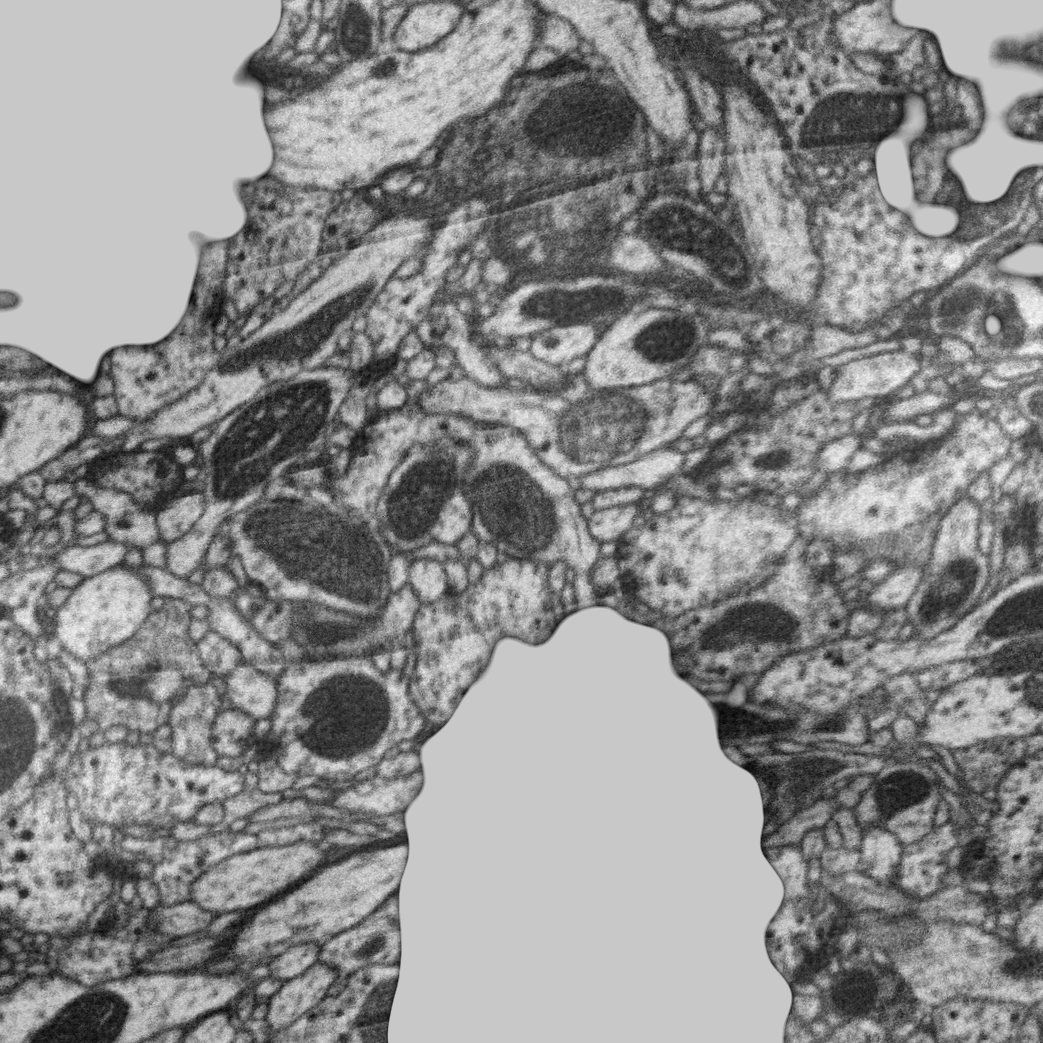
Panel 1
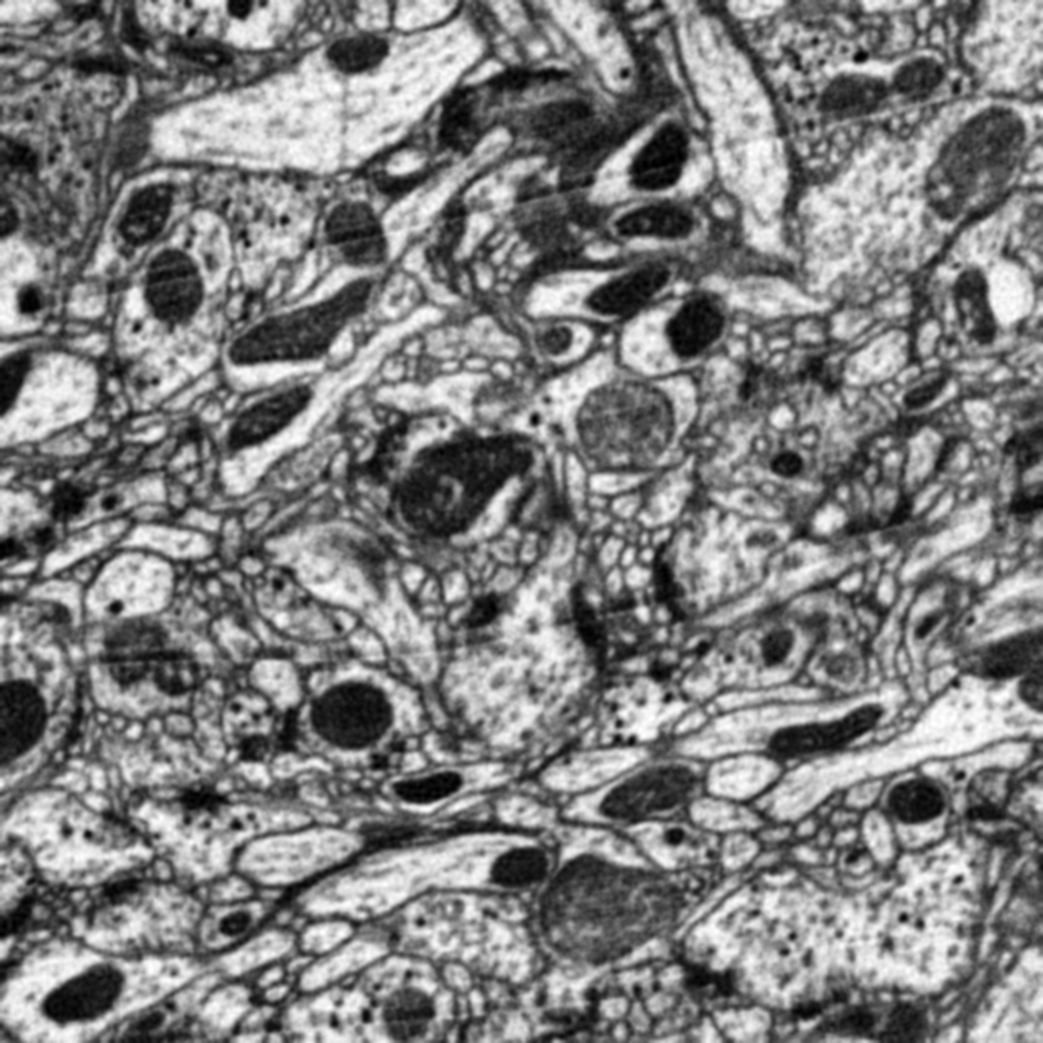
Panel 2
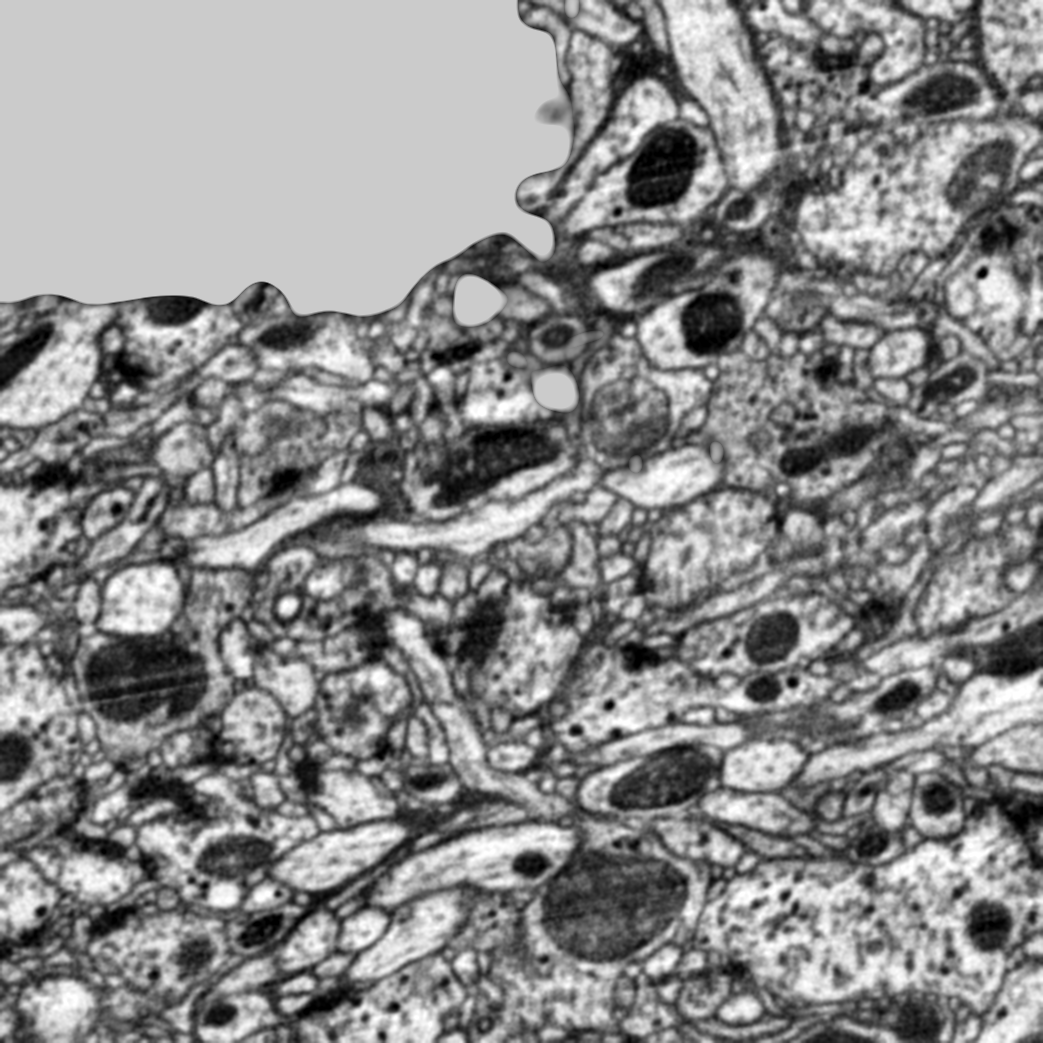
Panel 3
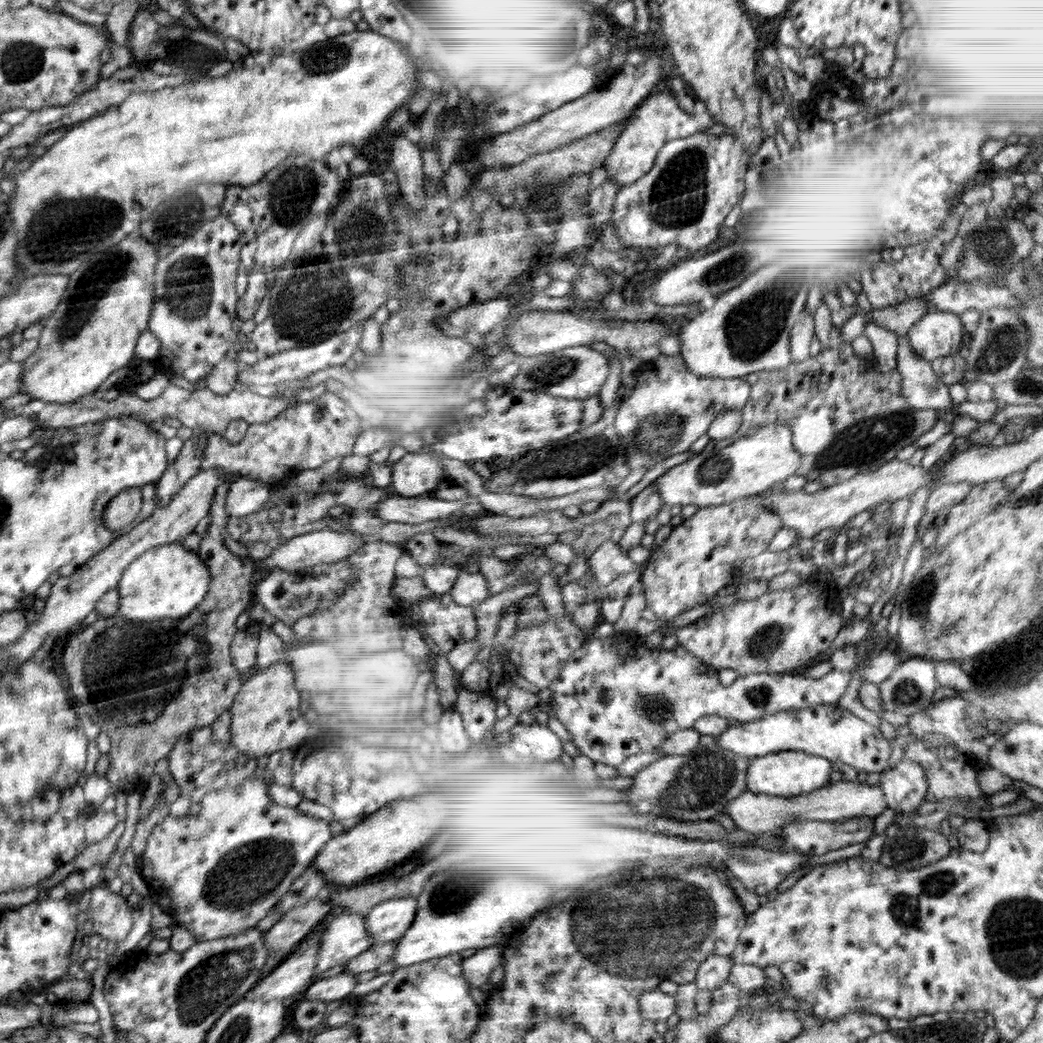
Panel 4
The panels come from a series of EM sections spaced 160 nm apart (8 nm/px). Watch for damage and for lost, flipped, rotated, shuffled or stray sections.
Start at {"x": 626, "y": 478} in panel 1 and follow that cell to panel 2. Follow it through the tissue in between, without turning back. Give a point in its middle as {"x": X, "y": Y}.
{"x": 610, "y": 483}

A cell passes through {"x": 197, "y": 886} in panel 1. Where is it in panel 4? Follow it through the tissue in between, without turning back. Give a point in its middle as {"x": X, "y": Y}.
{"x": 396, "y": 832}

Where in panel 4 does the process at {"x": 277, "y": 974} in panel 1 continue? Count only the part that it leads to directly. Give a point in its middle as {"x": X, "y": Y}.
{"x": 387, "y": 922}

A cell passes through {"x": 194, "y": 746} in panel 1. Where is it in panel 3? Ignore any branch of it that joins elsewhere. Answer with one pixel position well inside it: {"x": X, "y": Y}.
{"x": 213, "y": 861}

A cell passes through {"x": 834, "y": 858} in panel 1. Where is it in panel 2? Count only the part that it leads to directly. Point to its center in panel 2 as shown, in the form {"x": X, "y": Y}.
{"x": 854, "y": 860}

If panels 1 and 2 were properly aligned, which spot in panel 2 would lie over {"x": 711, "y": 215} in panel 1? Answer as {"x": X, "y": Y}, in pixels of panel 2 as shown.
{"x": 703, "y": 211}

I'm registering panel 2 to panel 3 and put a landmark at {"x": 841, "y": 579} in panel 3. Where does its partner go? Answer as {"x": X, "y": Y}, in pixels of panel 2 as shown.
{"x": 842, "y": 584}

